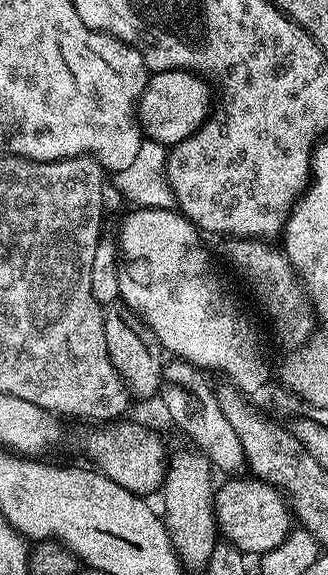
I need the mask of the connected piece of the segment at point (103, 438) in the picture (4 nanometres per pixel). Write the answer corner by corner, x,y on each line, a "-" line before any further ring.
111,422
99,426
96,432
87,436
87,456
94,467
109,477
117,486
125,486
125,490
136,494
148,494
160,487
165,475
165,452
163,456
163,440
155,432
142,428
139,424
123,424
127,422

